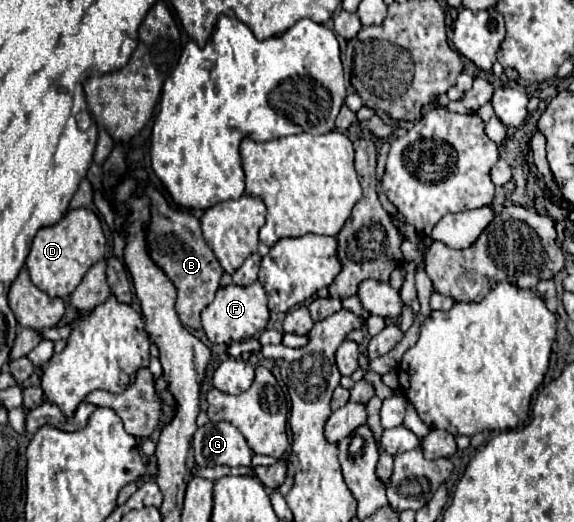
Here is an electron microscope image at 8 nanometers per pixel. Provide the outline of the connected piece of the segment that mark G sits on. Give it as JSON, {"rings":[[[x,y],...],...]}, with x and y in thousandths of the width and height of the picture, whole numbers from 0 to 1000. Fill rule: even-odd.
{"rings":[[[395,807],[361,810],[336,837],[343,895],[420,895],[437,891],[441,864],[413,818]]]}

